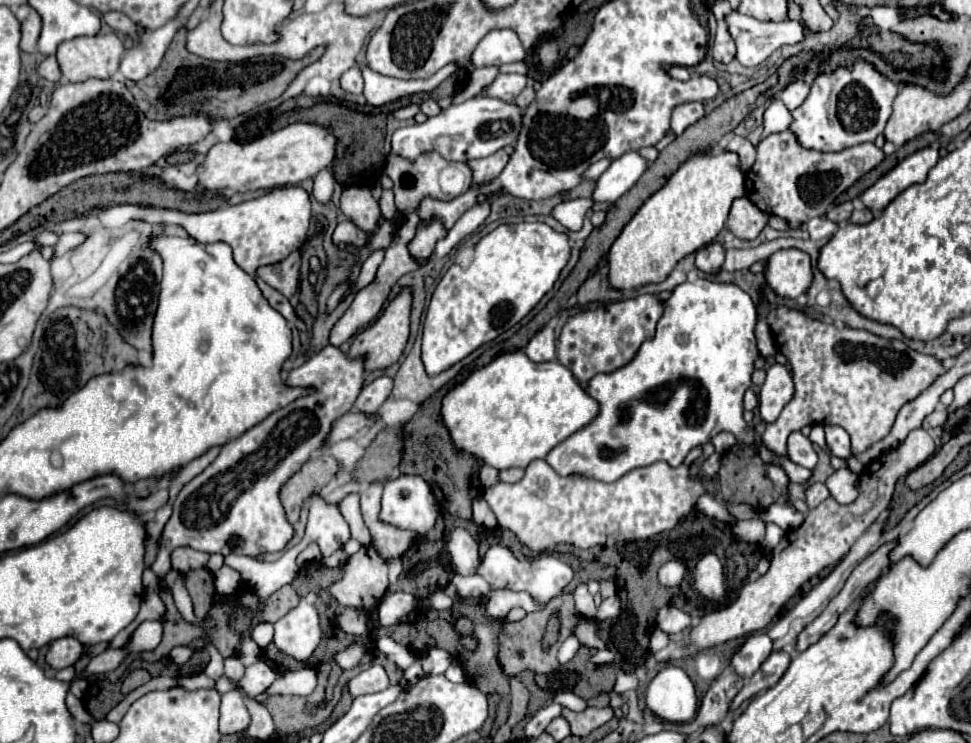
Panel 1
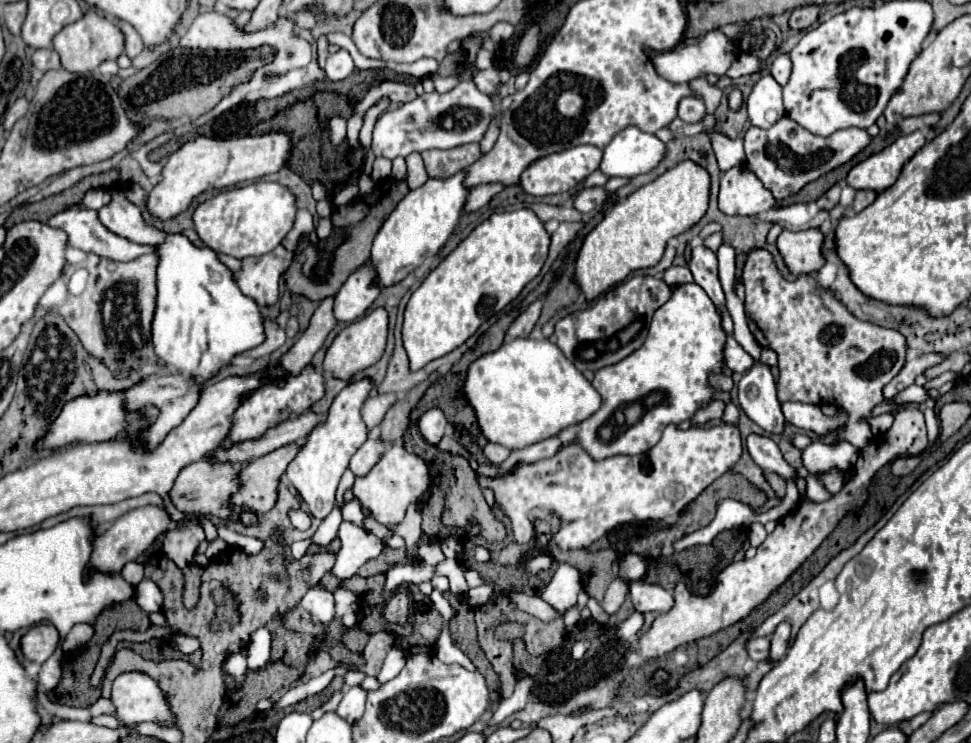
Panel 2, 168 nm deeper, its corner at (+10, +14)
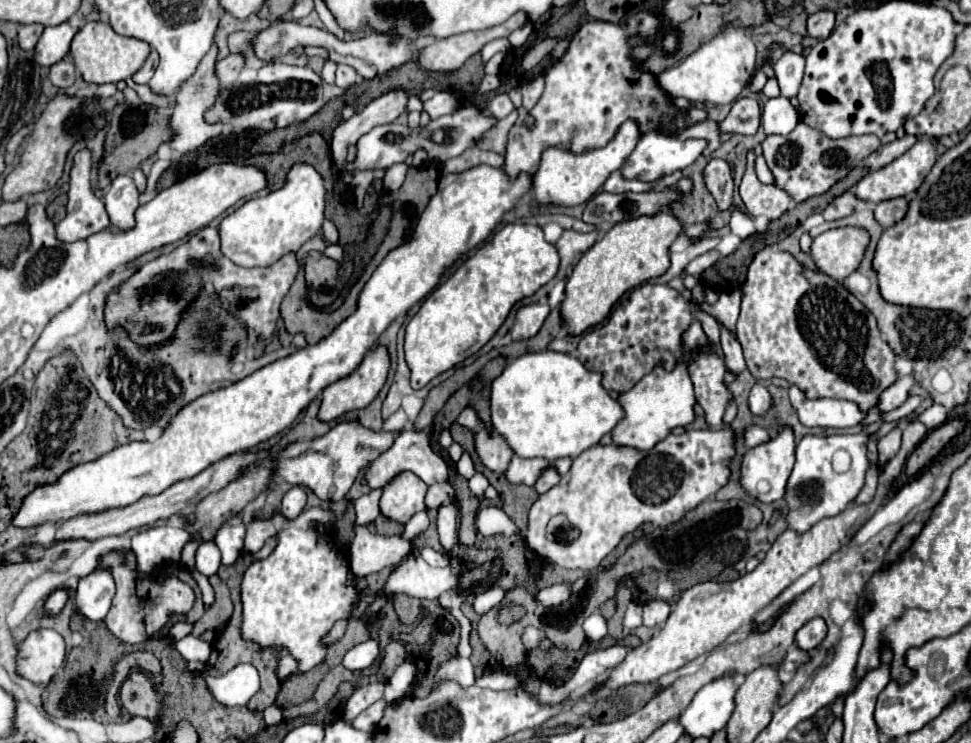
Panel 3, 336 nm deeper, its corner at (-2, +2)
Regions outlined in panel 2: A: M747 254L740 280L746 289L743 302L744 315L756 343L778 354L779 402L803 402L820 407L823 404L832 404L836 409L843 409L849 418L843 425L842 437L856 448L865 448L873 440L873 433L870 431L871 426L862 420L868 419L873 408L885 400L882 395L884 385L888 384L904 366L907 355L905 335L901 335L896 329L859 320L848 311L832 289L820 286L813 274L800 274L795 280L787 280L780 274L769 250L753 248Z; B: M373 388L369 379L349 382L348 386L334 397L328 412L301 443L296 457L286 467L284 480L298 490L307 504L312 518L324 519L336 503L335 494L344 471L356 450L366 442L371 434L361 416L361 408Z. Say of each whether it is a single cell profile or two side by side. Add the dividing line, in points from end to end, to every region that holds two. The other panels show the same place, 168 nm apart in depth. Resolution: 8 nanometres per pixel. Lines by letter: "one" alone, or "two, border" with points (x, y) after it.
A: one
B: one

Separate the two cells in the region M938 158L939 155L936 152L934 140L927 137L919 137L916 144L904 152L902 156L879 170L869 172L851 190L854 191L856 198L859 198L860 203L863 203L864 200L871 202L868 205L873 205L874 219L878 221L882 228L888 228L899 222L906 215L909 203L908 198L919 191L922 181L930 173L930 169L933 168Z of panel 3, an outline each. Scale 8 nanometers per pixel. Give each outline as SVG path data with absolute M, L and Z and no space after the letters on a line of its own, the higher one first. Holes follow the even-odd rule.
M919 137L916 144L914 144L909 150L904 152L902 156L883 166L879 170L871 171L864 178L859 180L854 187L851 188L854 191L856 198L859 198L860 203L864 200L868 200L871 204L879 204L884 200L892 200L900 197L911 197L914 193L919 191L919 187L922 185L922 181L930 173L930 169L933 168L934 163L939 158L936 152L936 145L934 140L927 137Z
M907 197L884 200L879 204L873 204L874 219L882 228L888 228L906 215L909 199Z

